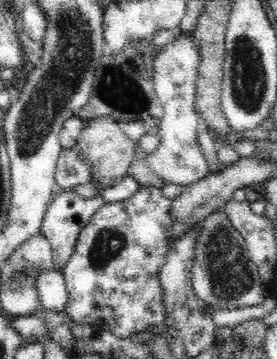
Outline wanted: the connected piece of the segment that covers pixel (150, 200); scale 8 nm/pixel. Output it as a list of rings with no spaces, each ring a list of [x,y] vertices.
[[[149,185],[125,201],[105,202],[93,214],[79,233],[77,245],[63,269],[69,298],[64,308],[65,314],[79,325],[92,325],[103,320],[107,328],[120,338],[129,338],[133,331],[144,331],[150,326],[163,323],[166,317],[163,289],[159,280],[160,268],[165,264],[166,256],[174,247],[171,216],[173,200],[165,198],[161,188]]]

